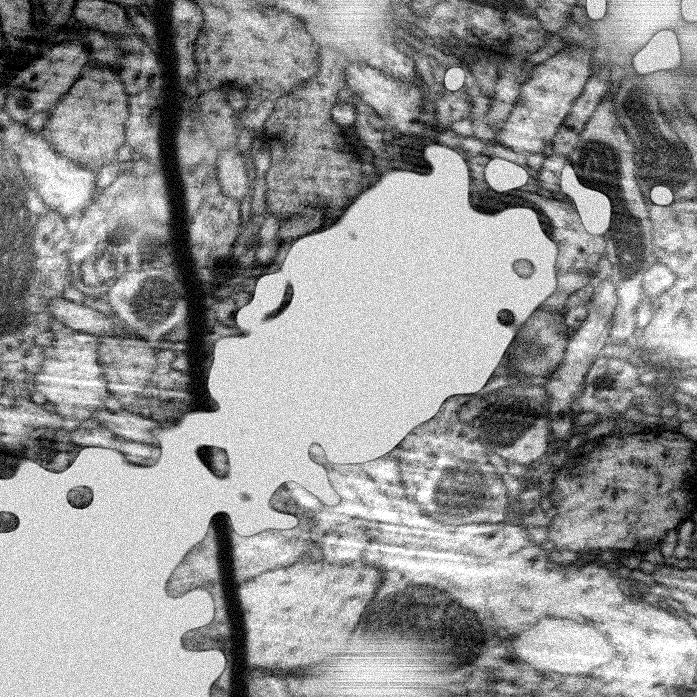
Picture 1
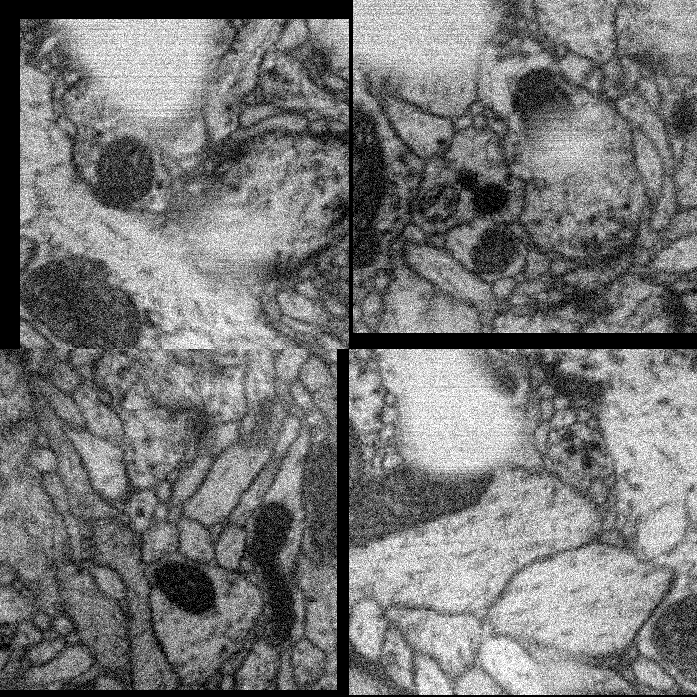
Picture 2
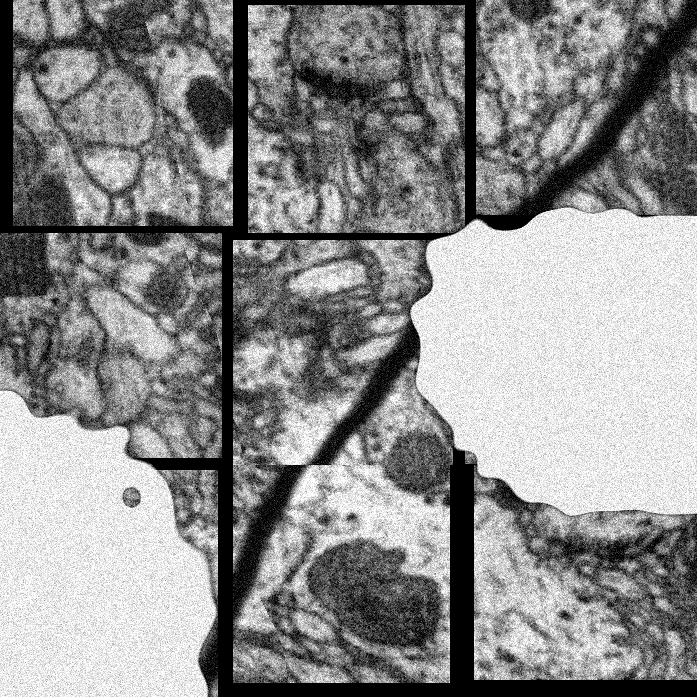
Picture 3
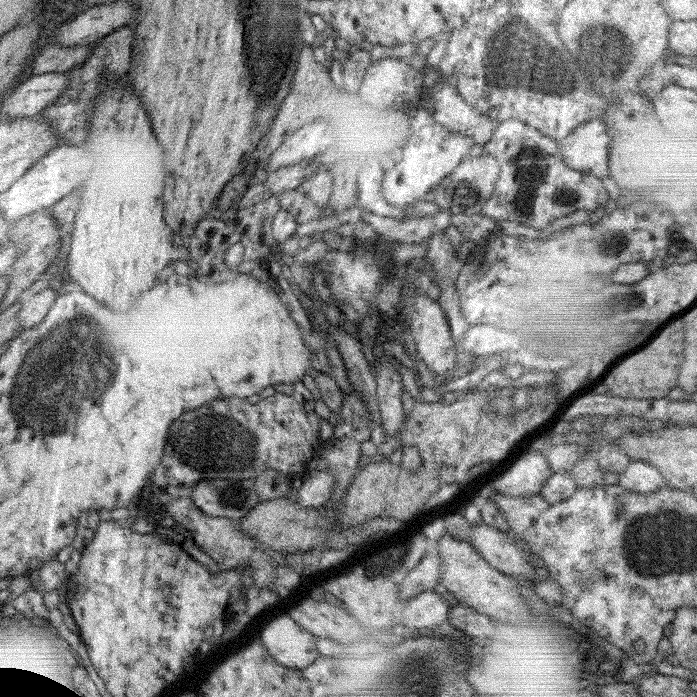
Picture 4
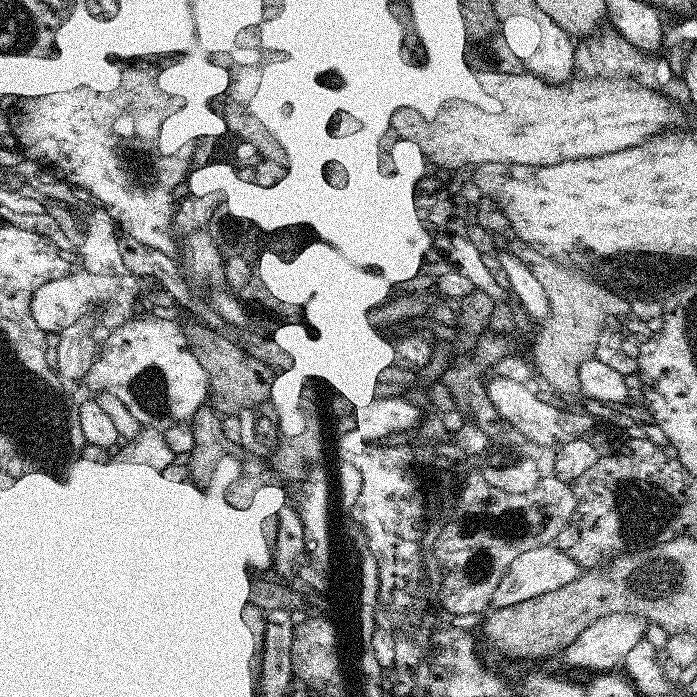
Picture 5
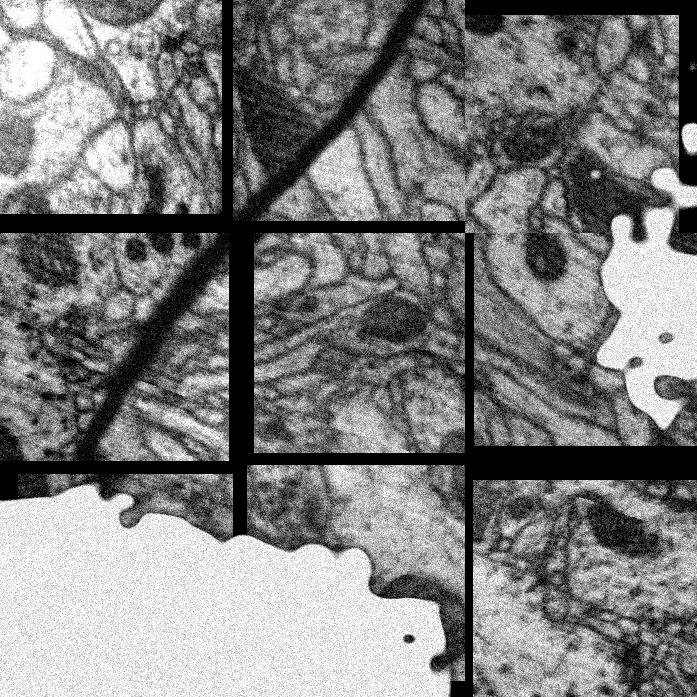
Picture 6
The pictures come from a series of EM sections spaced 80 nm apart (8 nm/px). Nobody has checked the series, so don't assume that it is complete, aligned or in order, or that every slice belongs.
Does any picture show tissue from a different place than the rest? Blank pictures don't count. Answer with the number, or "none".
none

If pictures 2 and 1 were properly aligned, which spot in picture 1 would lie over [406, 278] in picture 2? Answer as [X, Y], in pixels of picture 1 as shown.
[75, 340]

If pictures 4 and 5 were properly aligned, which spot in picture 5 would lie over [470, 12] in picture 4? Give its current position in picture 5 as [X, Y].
[696, 470]

